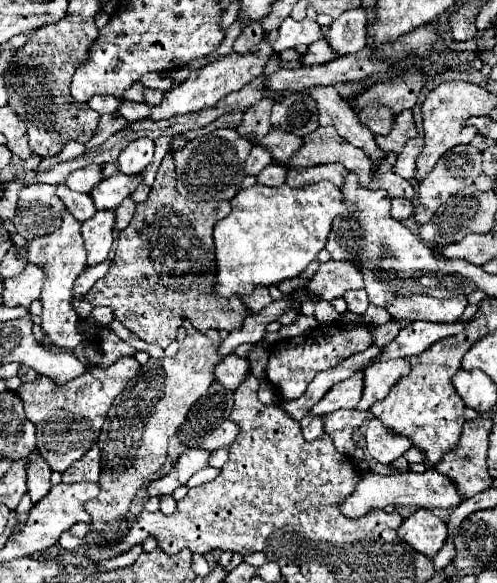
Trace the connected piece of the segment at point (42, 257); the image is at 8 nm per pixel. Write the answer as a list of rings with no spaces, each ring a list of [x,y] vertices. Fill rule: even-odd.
[[[65,211],[63,215],[63,225],[59,227],[59,231],[45,235],[45,237],[35,237],[29,245],[27,245],[27,253],[29,253],[29,263],[37,265],[45,271],[45,285],[41,291],[39,301],[43,303],[43,313],[41,313],[41,329],[47,337],[49,345],[55,347],[67,347],[67,349],[75,349],[81,341],[83,335],[77,331],[77,313],[71,305],[73,299],[73,283],[75,279],[83,273],[83,269],[87,267],[87,253],[83,249],[83,237],[81,237],[81,223],[75,221],[75,217]]]

